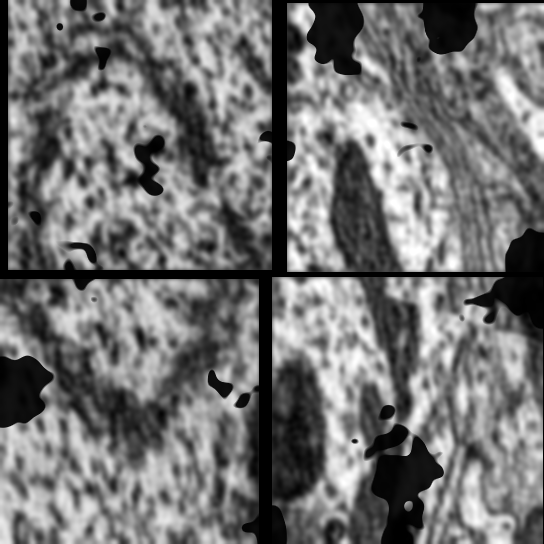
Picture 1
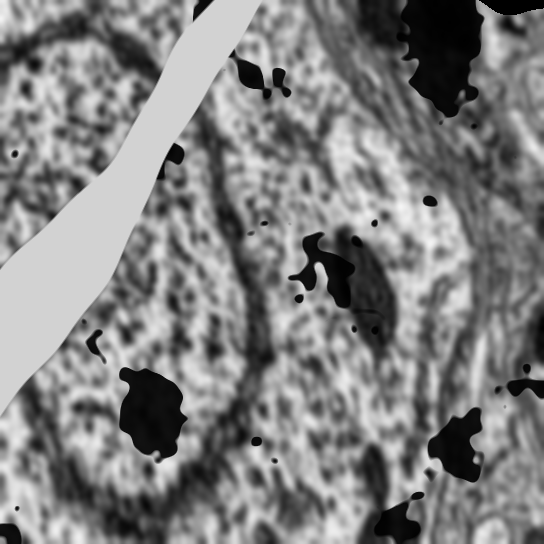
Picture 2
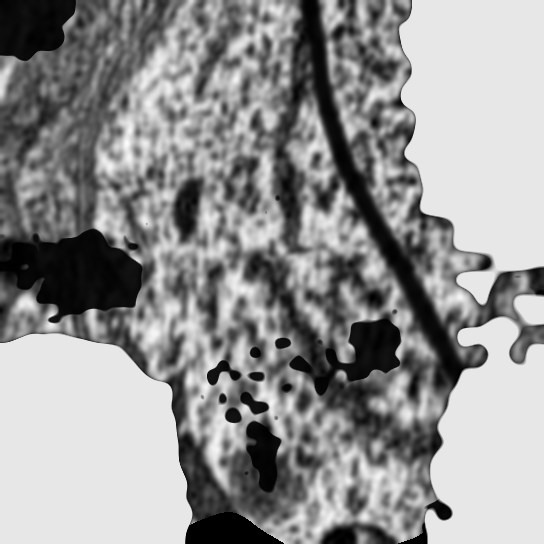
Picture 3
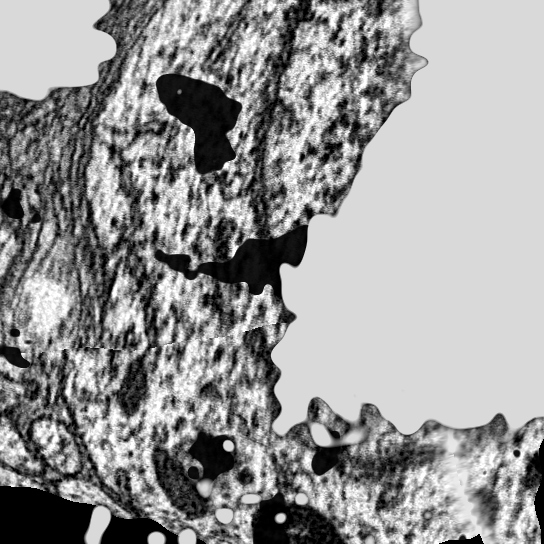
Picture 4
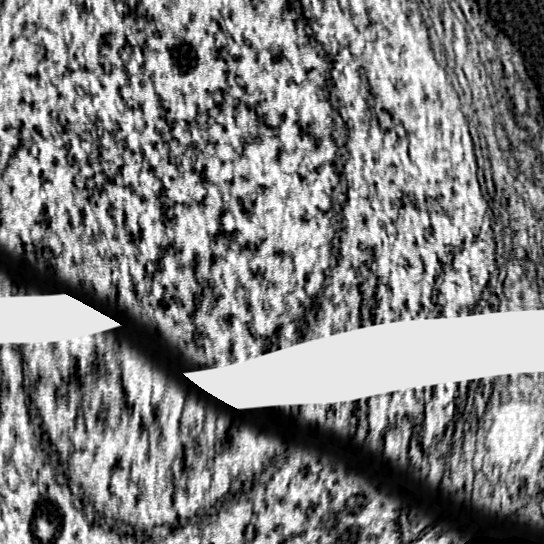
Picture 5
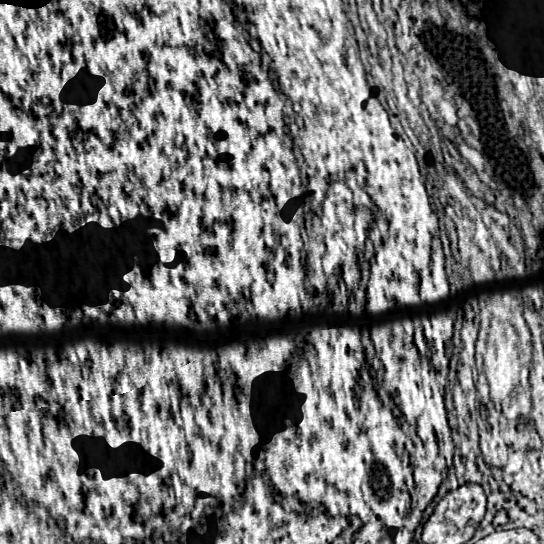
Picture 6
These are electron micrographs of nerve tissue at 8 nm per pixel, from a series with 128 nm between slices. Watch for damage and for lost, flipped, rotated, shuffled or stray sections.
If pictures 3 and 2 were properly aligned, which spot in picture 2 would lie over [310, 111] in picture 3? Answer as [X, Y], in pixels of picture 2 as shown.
[234, 217]

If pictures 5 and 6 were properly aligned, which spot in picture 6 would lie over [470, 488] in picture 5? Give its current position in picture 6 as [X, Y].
[476, 419]

